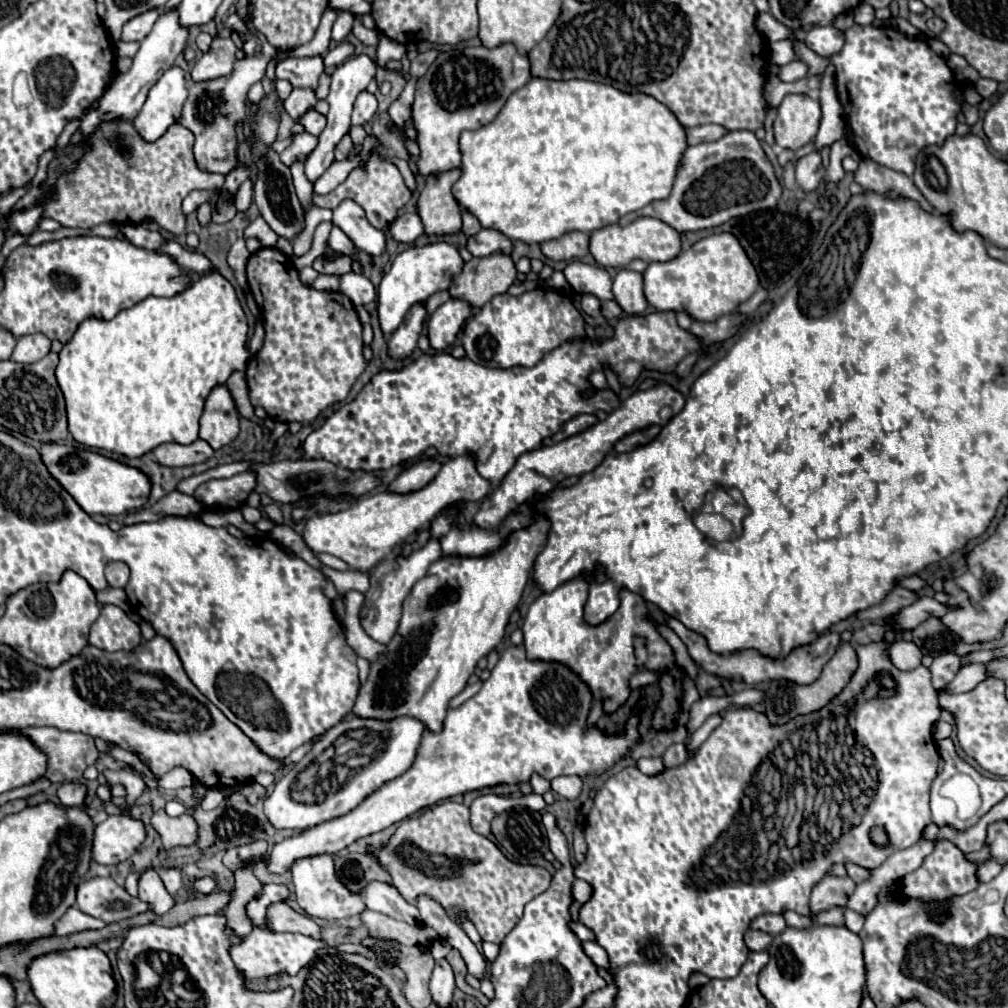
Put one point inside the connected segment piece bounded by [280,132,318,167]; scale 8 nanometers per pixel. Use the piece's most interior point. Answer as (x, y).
(303, 144)

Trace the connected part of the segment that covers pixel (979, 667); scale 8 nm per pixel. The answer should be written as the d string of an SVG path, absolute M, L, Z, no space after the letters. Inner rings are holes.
M965 664L959 674L955 676L955 680L947 686L949 692L959 694L959 692L969 692L973 690L979 682L987 680L987 666L985 664Z

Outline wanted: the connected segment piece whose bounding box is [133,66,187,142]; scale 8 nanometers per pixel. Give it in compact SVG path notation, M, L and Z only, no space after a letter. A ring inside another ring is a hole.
M173 66L149 90L147 102L133 120L137 134L145 142L159 140L169 130L169 126L173 126L179 120L185 98L187 98L185 72Z

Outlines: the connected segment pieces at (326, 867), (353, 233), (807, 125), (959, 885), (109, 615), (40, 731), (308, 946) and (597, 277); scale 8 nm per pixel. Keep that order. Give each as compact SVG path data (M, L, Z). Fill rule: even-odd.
M329 854L297 860L291 868L291 876L293 876L297 904L311 918L323 918L323 920L333 922L333 920L345 920L345 918L357 916L365 910L365 902L361 894L349 892L349 888L345 888L345 884L337 878L333 858Z
M347 198L333 210L333 224L339 226L351 242L367 254L379 256L385 252L385 234L367 222L363 208L353 200Z
M789 94L777 108L777 118L773 122L775 142L787 150L799 150L815 138L819 120L819 100L813 100L807 94Z
M941 840L939 844L935 844L935 850L923 860L921 868L917 868L915 872L907 874L901 880L901 892L907 898L945 900L945 898L951 898L951 896L975 890L977 884L979 884L977 878L975 878L975 870L977 870L977 866L971 864L971 862L967 862L965 856L963 856L963 852L955 844L951 844L947 840ZM937 860L939 860L939 864L937 864Z
M103 606L101 616L91 626L89 644L107 652L133 650L141 642L139 626L117 606Z
M23 728L23 730L11 730L19 736L29 738L41 752L45 752L47 756L47 770L43 774L43 778L55 782L55 784L63 784L63 782L73 782L79 780L83 776L83 770L91 764L95 764L99 752L93 744L93 738L81 732L67 732L67 730L59 730L59 728Z
M253 928L247 940L233 944L233 948L229 948L229 956L235 968L245 976L245 980L257 980L257 978L269 978L269 976L279 976L279 974L295 976L305 964L309 964L315 958L315 952L319 948L323 948L323 942L317 942L303 934L265 932L261 928Z
M571 262L563 270L563 274L577 294L593 294L601 302L613 300L613 292L611 292L613 278L605 268L589 266L583 262Z

